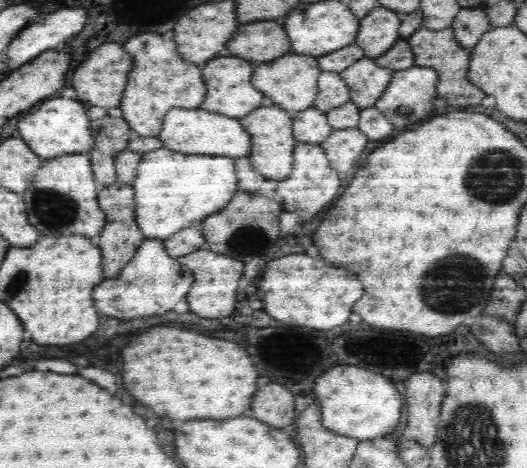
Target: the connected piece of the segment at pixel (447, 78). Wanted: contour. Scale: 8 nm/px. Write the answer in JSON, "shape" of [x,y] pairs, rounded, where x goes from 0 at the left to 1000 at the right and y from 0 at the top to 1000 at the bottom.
{"shape":[[[797,60],[786,68],[786,75],[769,83],[778,98],[780,113],[786,115],[786,135],[789,141],[810,143],[831,158],[831,177],[827,177],[825,201],[831,209],[843,207],[850,224],[869,224],[869,229],[888,229],[888,224],[911,224],[922,199],[907,186],[899,186],[888,171],[886,139],[892,135],[892,107],[886,109],[861,81],[858,60],[824,66],[812,60]]]}

